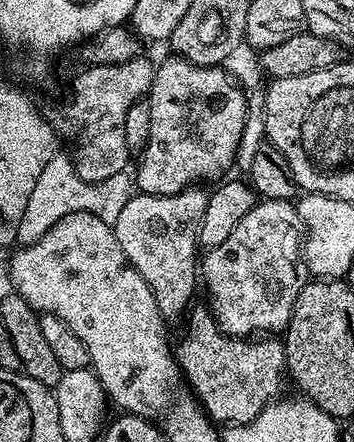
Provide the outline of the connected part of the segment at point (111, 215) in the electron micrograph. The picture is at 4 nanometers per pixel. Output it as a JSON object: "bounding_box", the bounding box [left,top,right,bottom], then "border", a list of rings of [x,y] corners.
{"bounding_box":[16,153,134,246],"border":[[[57,153],[42,169],[41,176],[38,177],[37,184],[34,185],[33,192],[26,201],[25,212],[22,213],[22,219],[19,221],[16,240],[21,246],[32,244],[34,241],[40,240],[54,224],[62,217],[69,216],[70,213],[90,213],[92,216],[106,221],[107,224],[114,225],[119,214],[122,213],[123,206],[133,193],[134,181],[128,171],[116,173],[102,182],[84,181],[78,177],[71,156],[66,153]]]}

